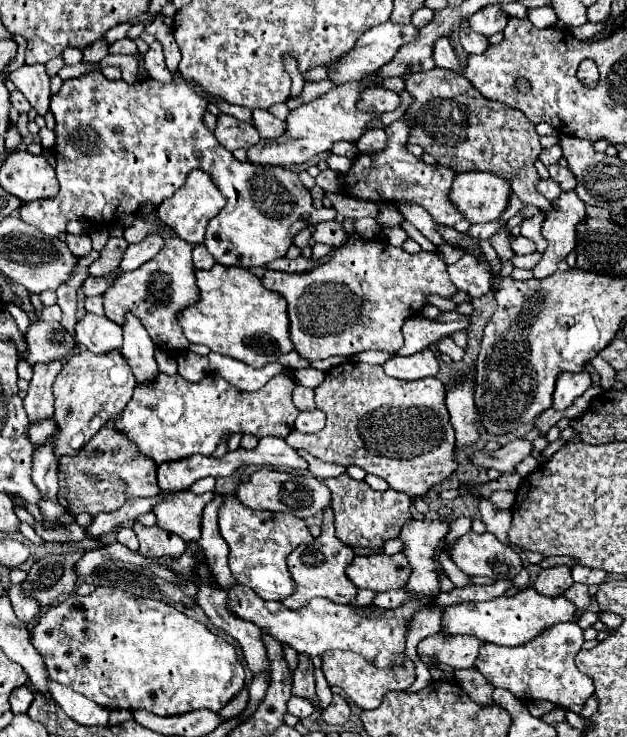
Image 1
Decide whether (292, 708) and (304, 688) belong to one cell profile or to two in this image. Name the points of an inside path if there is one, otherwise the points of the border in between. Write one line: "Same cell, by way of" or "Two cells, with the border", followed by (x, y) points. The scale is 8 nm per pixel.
Two cells, with the border (292, 695), (298, 696), (300, 699), (308, 700), (308, 703), (311, 703), (312, 707), (315, 707), (318, 711)

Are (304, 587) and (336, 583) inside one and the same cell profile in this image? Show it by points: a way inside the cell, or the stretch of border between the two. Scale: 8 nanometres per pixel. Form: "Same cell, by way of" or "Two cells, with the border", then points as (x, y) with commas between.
Same cell, by way of (320, 590)

